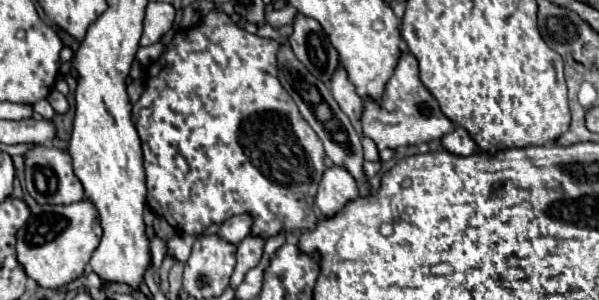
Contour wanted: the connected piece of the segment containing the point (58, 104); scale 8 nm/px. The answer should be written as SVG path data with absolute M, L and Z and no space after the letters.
M52 90L50 92L50 96L48 96L48 102L52 104L52 108L58 112L58 114L66 114L68 112L68 100L66 100L66 96L64 94L60 94L58 90Z

